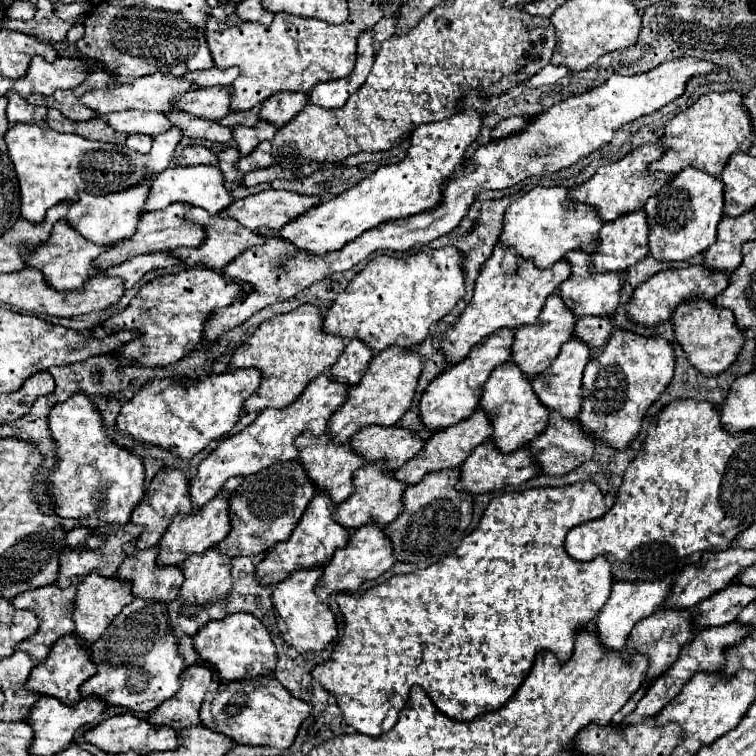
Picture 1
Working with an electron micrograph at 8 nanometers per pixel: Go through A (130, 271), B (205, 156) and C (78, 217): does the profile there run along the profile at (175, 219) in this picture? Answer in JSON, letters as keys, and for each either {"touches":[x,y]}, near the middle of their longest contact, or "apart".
{"A":{"touches":[138,255]},"B":"apart","C":{"touches":[128,237]}}

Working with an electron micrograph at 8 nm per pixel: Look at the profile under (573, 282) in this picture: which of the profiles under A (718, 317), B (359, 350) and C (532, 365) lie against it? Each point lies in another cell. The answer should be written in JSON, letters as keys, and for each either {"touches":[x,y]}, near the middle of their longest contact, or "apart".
{"A":"apart","B":"apart","C":{"touches":[565,305]}}

